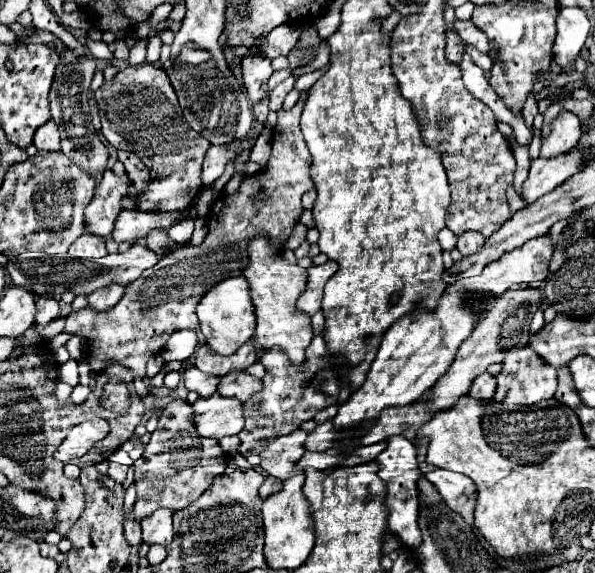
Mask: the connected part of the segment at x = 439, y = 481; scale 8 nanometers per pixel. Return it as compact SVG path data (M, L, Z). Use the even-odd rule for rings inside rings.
M434 469L424 475L436 491L440 491L440 497L448 503L452 511L464 517L468 525L474 523L472 511L474 511L474 499L476 499L476 487L474 483L462 475L462 473L452 473L446 469Z

